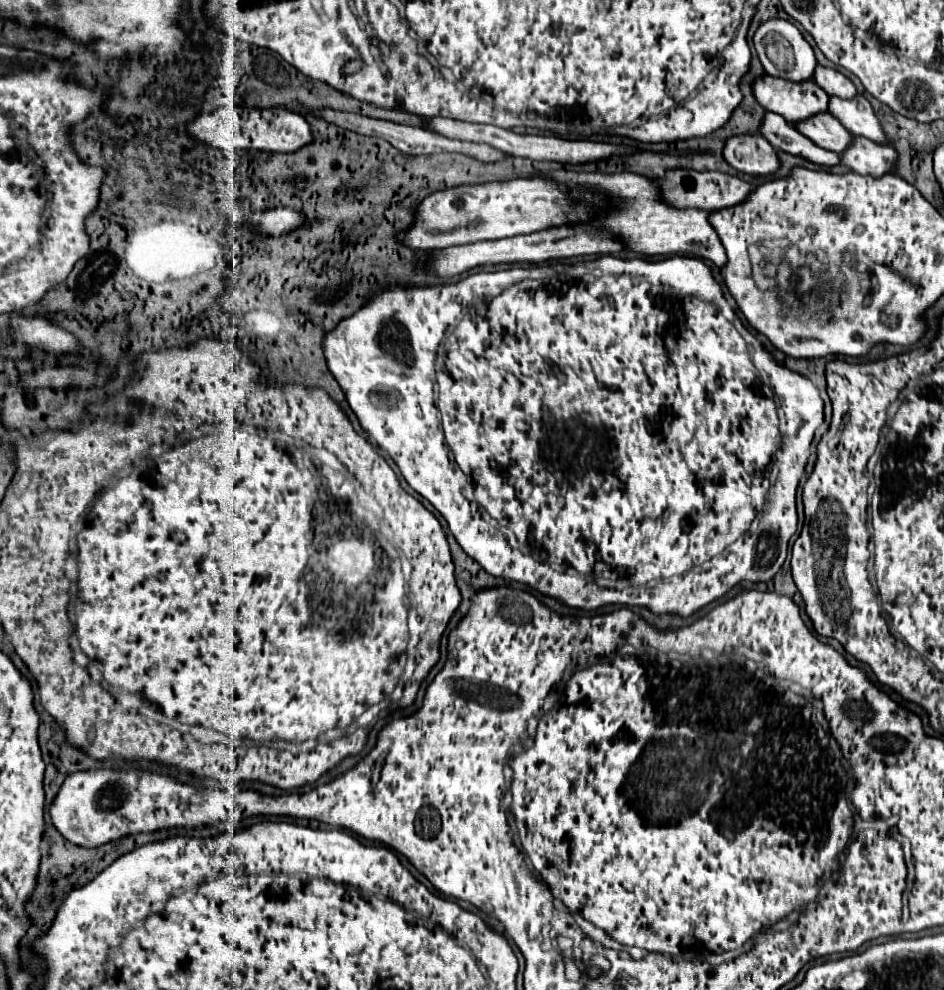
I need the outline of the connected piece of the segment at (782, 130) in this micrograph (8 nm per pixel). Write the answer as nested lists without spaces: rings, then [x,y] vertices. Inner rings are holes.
[[[765,112],[765,118],[761,122],[761,134],[771,142],[775,150],[783,150],[783,152],[807,158],[809,162],[815,162],[821,166],[839,164],[839,154],[819,148],[799,130],[795,130],[789,122],[785,122],[785,118],[781,118],[779,114]]]

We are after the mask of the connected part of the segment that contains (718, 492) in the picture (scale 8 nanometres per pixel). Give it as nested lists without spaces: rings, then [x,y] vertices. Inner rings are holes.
[[[607,256],[607,258],[599,258],[599,260],[595,260],[595,262],[577,262],[577,264],[555,264],[555,266],[545,266],[545,268],[537,268],[537,270],[521,270],[521,268],[511,268],[511,270],[499,270],[499,272],[479,272],[479,274],[471,274],[471,276],[467,276],[467,278],[465,278],[465,280],[459,280],[459,282],[457,282],[457,284],[443,284],[443,286],[429,286],[429,288],[407,288],[407,290],[403,290],[403,288],[397,288],[397,290],[387,290],[387,292],[383,292],[383,294],[379,294],[379,296],[373,296],[373,298],[371,298],[371,300],[369,300],[369,302],[367,302],[367,304],[365,304],[365,306],[363,306],[363,308],[361,308],[361,310],[357,310],[357,312],[355,312],[355,314],[353,314],[353,316],[349,316],[349,318],[345,318],[345,320],[341,320],[341,322],[339,322],[339,324],[337,324],[337,330],[331,330],[331,332],[329,332],[329,334],[327,334],[327,336],[325,336],[325,342],[323,342],[323,346],[325,346],[325,358],[327,358],[327,364],[329,364],[329,370],[331,370],[331,374],[333,374],[333,376],[335,376],[335,380],[337,380],[337,382],[339,382],[339,386],[341,386],[341,388],[343,388],[343,392],[345,392],[345,396],[347,396],[347,402],[349,402],[349,406],[351,406],[351,410],[353,410],[353,412],[355,412],[355,414],[357,414],[357,416],[359,416],[359,422],[361,422],[361,426],[363,426],[363,430],[365,430],[365,432],[367,432],[367,434],[369,434],[369,436],[371,436],[371,438],[373,438],[373,440],[375,440],[375,442],[377,442],[377,444],[379,444],[379,446],[381,446],[381,448],[383,448],[383,450],[385,450],[385,452],[387,452],[387,454],[389,454],[389,456],[391,456],[391,458],[393,458],[393,462],[395,462],[395,464],[397,464],[397,466],[399,466],[399,470],[401,470],[401,474],[403,474],[403,478],[405,478],[405,480],[407,480],[407,484],[409,484],[409,486],[411,486],[411,488],[413,488],[413,490],[415,490],[415,492],[417,492],[417,494],[421,494],[421,496],[423,496],[423,498],[425,498],[425,500],[429,500],[429,502],[431,502],[431,504],[433,504],[433,506],[435,506],[435,508],[437,508],[437,512],[439,512],[439,514],[441,514],[441,516],[443,516],[443,518],[445,518],[445,520],[447,520],[447,524],[449,524],[449,530],[451,530],[451,534],[453,534],[453,536],[455,536],[455,538],[457,538],[457,542],[459,542],[459,546],[461,546],[461,548],[463,548],[463,550],[465,550],[465,552],[467,552],[467,554],[469,554],[469,556],[471,556],[471,558],[473,558],[473,560],[475,560],[475,562],[479,562],[479,564],[481,564],[481,566],[483,566],[483,568],[485,568],[485,570],[487,570],[487,572],[489,572],[489,574],[493,574],[493,576],[501,576],[501,578],[509,578],[509,580],[515,580],[515,582],[523,582],[523,584],[527,584],[527,586],[531,586],[531,588],[535,588],[535,590],[539,590],[539,592],[541,592],[541,594],[547,594],[547,596],[553,596],[553,598],[559,598],[559,600],[563,600],[563,602],[565,602],[565,604],[567,604],[567,606],[573,606],[573,608],[583,608],[583,610],[593,610],[593,608],[599,608],[599,606],[605,606],[605,604],[629,604],[629,606],[647,606],[647,608],[649,608],[649,610],[653,610],[653,612],[657,612],[657,614],[663,614],[663,612],[677,612],[677,614],[681,614],[681,616],[689,616],[689,614],[693,614],[693,612],[695,612],[695,610],[699,610],[699,608],[701,608],[701,606],[707,606],[707,604],[711,604],[711,602],[715,602],[715,600],[717,600],[717,598],[721,598],[721,596],[723,596],[723,594],[727,594],[727,592],[729,592],[729,590],[731,590],[731,588],[733,588],[733,586],[735,586],[735,584],[739,584],[739,582],[745,582],[745,580],[749,580],[749,582],[767,582],[767,580],[771,580],[771,578],[773,578],[773,576],[775,576],[775,572],[777,572],[777,570],[779,570],[779,568],[781,568],[781,566],[783,566],[783,562],[785,562],[785,556],[787,556],[787,544],[789,544],[789,538],[791,538],[791,536],[793,536],[793,534],[795,534],[795,530],[797,530],[797,508],[796,508],[796,492],[797,492],[797,487],[798,487],[798,485],[799,485],[799,480],[801,480],[801,476],[803,476],[803,470],[805,470],[805,464],[807,464],[807,458],[809,458],[809,446],[811,446],[811,440],[813,440],[813,436],[815,436],[815,430],[817,430],[817,428],[819,428],[819,426],[821,426],[821,422],[823,422],[823,400],[821,400],[821,396],[819,396],[819,390],[817,390],[817,388],[815,388],[815,386],[813,386],[813,384],[811,384],[811,382],[809,382],[809,380],[807,380],[807,378],[803,378],[803,376],[799,376],[799,374],[795,374],[795,372],[794,372],[794,371],[792,371],[792,370],[790,370],[790,369],[789,369],[789,368],[787,368],[787,367],[786,367],[786,366],[784,366],[784,365],[781,365],[781,364],[780,364],[780,363],[778,363],[778,362],[777,362],[777,361],[776,361],[776,360],[775,360],[775,358],[773,358],[773,356],[772,356],[772,355],[771,355],[771,353],[769,353],[769,352],[767,352],[767,351],[765,351],[765,353],[764,353],[764,354],[763,354],[763,350],[760,350],[760,352],[759,352],[759,351],[758,351],[758,350],[756,350],[756,349],[754,349],[754,350],[755,350],[755,351],[754,351],[754,353],[753,353],[753,354],[752,354],[752,352],[751,352],[751,357],[752,357],[752,361],[753,361],[753,362],[751,362],[751,358],[749,358],[749,350],[747,350],[747,344],[745,344],[745,340],[743,340],[743,336],[741,336],[741,334],[739,334],[739,332],[737,332],[737,330],[735,330],[735,326],[733,326],[733,324],[731,324],[731,322],[729,322],[729,320],[725,320],[725,318],[723,318],[723,314],[721,314],[721,312],[719,312],[719,310],[717,310],[717,308],[715,308],[715,304],[713,304],[713,302],[715,302],[715,298],[723,298],[723,294],[721,294],[721,288],[719,288],[719,286],[717,286],[717,284],[715,284],[715,280],[713,280],[713,276],[711,276],[711,270],[709,270],[709,268],[707,268],[707,266],[705,266],[705,264],[703,264],[703,260],[699,260],[699,258],[689,258],[689,256],[673,256],[673,258],[667,258],[667,260],[657,260],[657,262],[645,262],[645,260],[629,260],[629,262],[621,262],[621,260],[617,260],[617,258],[611,258],[611,256]],[[437,354],[439,354],[439,358],[440,358],[440,360],[439,360],[439,361],[441,361],[441,362],[443,362],[443,359],[444,359],[444,357],[445,357],[445,368],[447,368],[447,371],[446,371],[446,370],[445,370],[445,369],[441,369],[441,370],[439,370],[439,371],[437,371],[437,372],[436,372],[436,381],[437,381],[437,384],[438,384],[438,387],[435,387],[435,389],[436,389],[436,390],[437,390],[437,389],[438,389],[438,388],[439,388],[439,402],[437,402],[437,404],[435,404],[435,398],[433,398],[433,386],[435,386],[435,360],[437,360]],[[753,363],[754,363],[754,365],[755,365],[755,366],[756,366],[756,367],[758,367],[758,368],[762,368],[762,369],[763,369],[763,370],[764,370],[764,372],[766,372],[766,373],[767,373],[767,376],[769,376],[769,382],[771,382],[771,386],[773,386],[773,390],[771,390],[771,388],[769,388],[769,382],[765,382],[765,378],[763,378],[763,376],[761,376],[761,374],[759,374],[759,370],[757,370],[757,368],[755,368],[755,366],[753,366]],[[775,450],[777,450],[777,460],[779,460],[779,472],[777,472],[777,478],[775,478],[775,482],[773,482],[773,488],[771,488],[771,486],[769,486],[769,472],[767,472],[767,470],[769,470],[769,466],[771,466],[771,462],[773,462],[773,458],[775,458]],[[457,466],[459,466],[459,468],[461,468],[461,470],[463,470],[463,472],[465,472],[465,474],[467,474],[467,476],[469,476],[469,478],[471,478],[471,482],[473,482],[473,486],[475,486],[475,500],[477,500],[477,502],[469,502],[469,500],[467,500],[467,498],[465,498],[465,496],[463,496],[463,494],[461,494],[461,482],[467,482],[467,481],[466,481],[466,477],[465,477],[465,476],[464,476],[464,473],[463,473],[463,472],[462,472],[462,471],[461,471],[461,470],[460,470],[460,469],[459,469],[459,468],[458,468],[458,467],[457,467]],[[479,506],[485,506],[485,508],[487,508],[487,510],[489,510],[489,516],[491,516],[491,518],[495,518],[495,520],[497,520],[497,522],[499,522],[499,524],[501,524],[501,526],[499,526],[499,524],[489,524],[489,522],[487,522],[487,520],[485,520],[485,518],[483,518],[483,516],[481,516],[481,512],[479,512]],[[759,508],[761,508],[761,522],[759,522],[759,532],[753,532],[753,534],[749,534],[749,524],[751,524],[751,520],[753,520],[753,518],[755,518],[755,514],[757,514],[757,510],[759,510]],[[507,530],[511,530],[511,532],[513,532],[513,534],[515,534],[515,540],[507,540]]]

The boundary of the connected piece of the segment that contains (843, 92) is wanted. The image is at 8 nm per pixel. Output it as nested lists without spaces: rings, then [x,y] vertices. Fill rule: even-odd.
[[[817,66],[813,80],[829,94],[829,96],[839,96],[839,98],[853,98],[857,94],[853,82],[843,76],[841,72],[825,66]]]

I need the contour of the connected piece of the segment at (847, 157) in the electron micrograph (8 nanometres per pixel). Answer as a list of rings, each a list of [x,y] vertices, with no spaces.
[[[853,136],[851,144],[841,152],[841,164],[849,166],[857,174],[883,176],[893,172],[897,152],[887,144],[877,144],[869,138]]]

